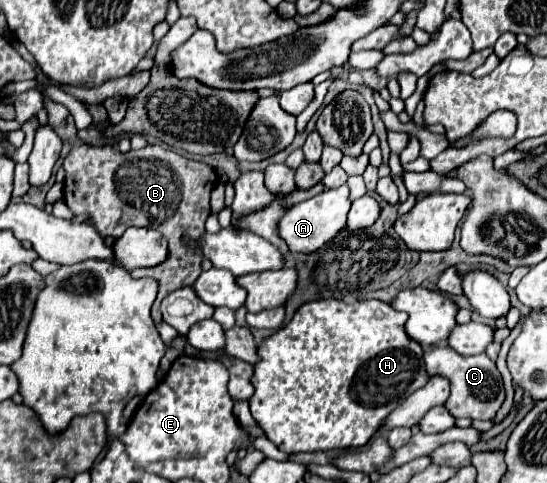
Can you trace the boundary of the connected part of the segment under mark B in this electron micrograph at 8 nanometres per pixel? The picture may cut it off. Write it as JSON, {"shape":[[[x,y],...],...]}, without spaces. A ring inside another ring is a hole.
{"shape":[[[45,98],[45,108],[49,112],[49,124],[53,126],[53,130],[61,136],[61,140],[71,144],[71,152],[67,154],[67,158],[63,160],[63,168],[65,168],[65,188],[63,188],[63,200],[69,206],[69,210],[75,216],[87,216],[85,222],[93,224],[97,228],[97,232],[105,238],[105,236],[120,237],[129,227],[151,226],[153,230],[161,232],[169,244],[169,252],[165,262],[153,266],[153,268],[139,268],[133,270],[131,276],[133,278],[143,278],[143,276],[151,276],[159,280],[159,294],[157,300],[151,308],[151,317],[157,323],[163,322],[163,316],[160,312],[160,305],[165,296],[171,290],[177,290],[179,286],[187,286],[193,284],[199,274],[201,274],[201,254],[189,254],[189,250],[185,250],[185,244],[181,244],[181,234],[185,230],[189,230],[189,234],[201,234],[205,230],[205,220],[211,214],[209,210],[209,196],[211,190],[215,188],[215,184],[219,182],[219,174],[215,172],[213,166],[205,164],[205,162],[197,162],[197,160],[189,160],[183,158],[179,154],[175,154],[173,150],[165,150],[157,144],[147,144],[141,150],[129,150],[129,152],[119,152],[115,146],[91,146],[85,144],[79,136],[77,136],[77,128],[73,124],[73,118],[69,114],[69,110],[63,104],[55,104],[51,100]]]}

